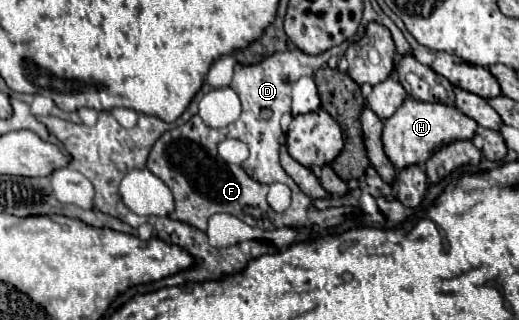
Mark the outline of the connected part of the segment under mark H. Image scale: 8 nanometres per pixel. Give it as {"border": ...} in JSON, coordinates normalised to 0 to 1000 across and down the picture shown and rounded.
{"border":[[[784,303],[776,316],[773,341],[765,341],[765,353],[757,353],[757,366],[750,366],[750,378],[738,384],[734,434],[738,434],[738,459],[742,459],[750,503],[765,528],[776,528],[788,516],[815,516],[846,459],[854,459],[869,441],[908,434],[915,422],[919,397],[923,391],[908,366],[900,366],[873,328],[819,322],[819,316]]]}

